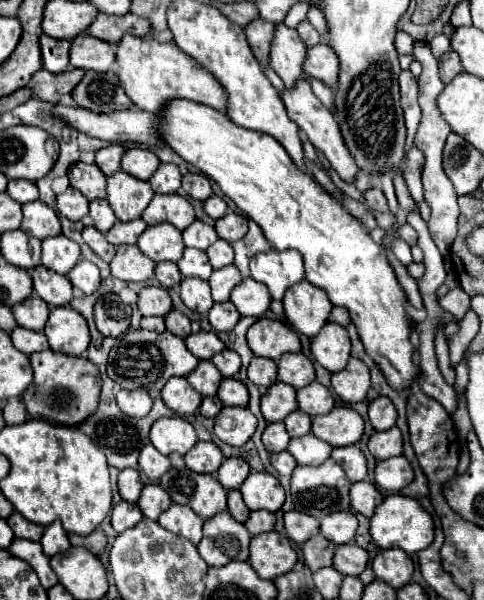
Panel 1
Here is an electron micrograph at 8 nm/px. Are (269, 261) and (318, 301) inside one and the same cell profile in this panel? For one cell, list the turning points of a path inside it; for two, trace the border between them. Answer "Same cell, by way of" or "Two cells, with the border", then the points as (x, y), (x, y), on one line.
Two cells, with the border (282, 301), (288, 288), (295, 286), (298, 282), (301, 282), (305, 279)

